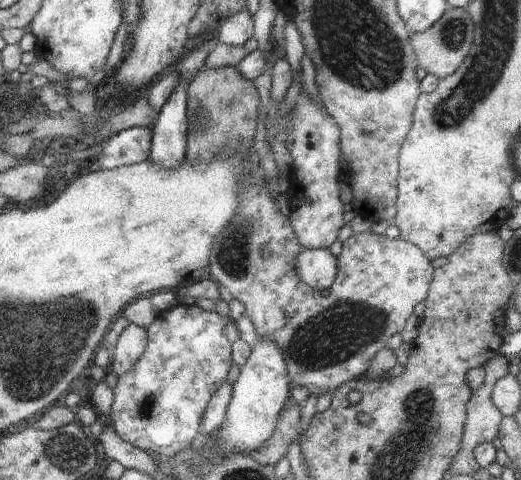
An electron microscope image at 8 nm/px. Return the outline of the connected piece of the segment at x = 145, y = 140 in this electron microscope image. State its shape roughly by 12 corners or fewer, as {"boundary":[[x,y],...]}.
{"boundary":[[153,127],[112,135],[97,160],[105,170],[151,158]]}

